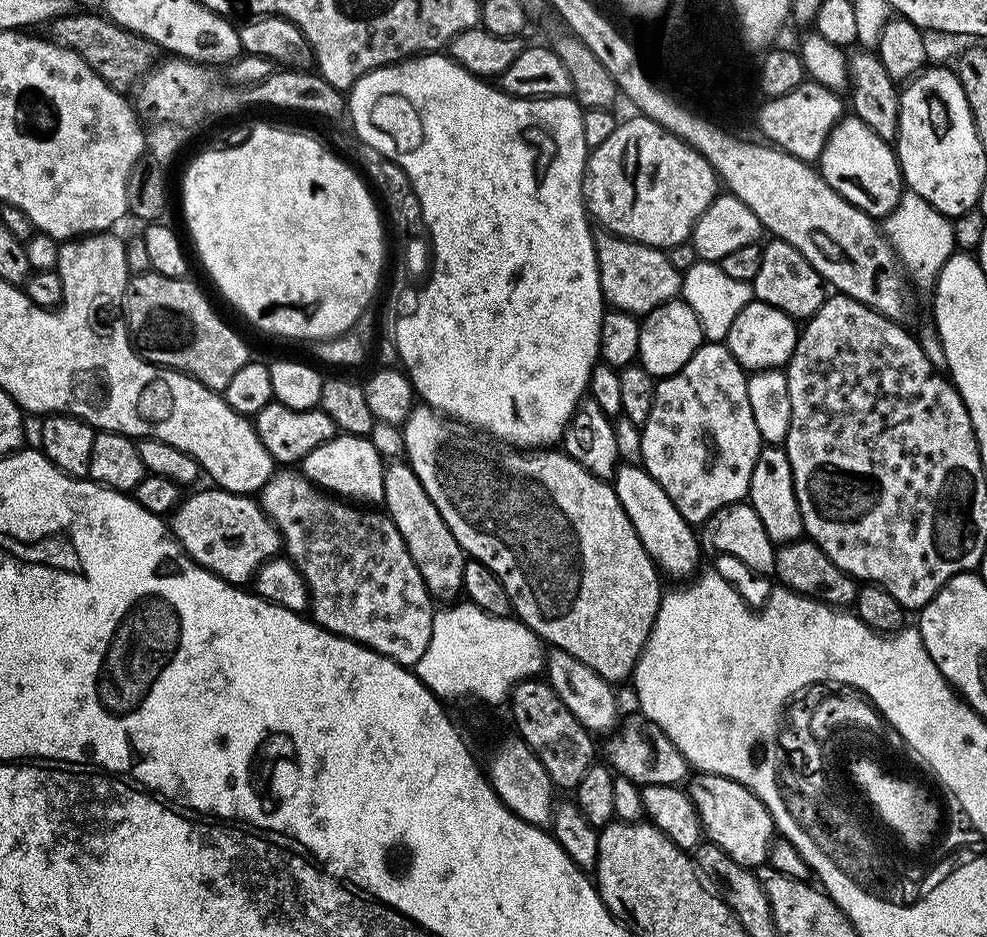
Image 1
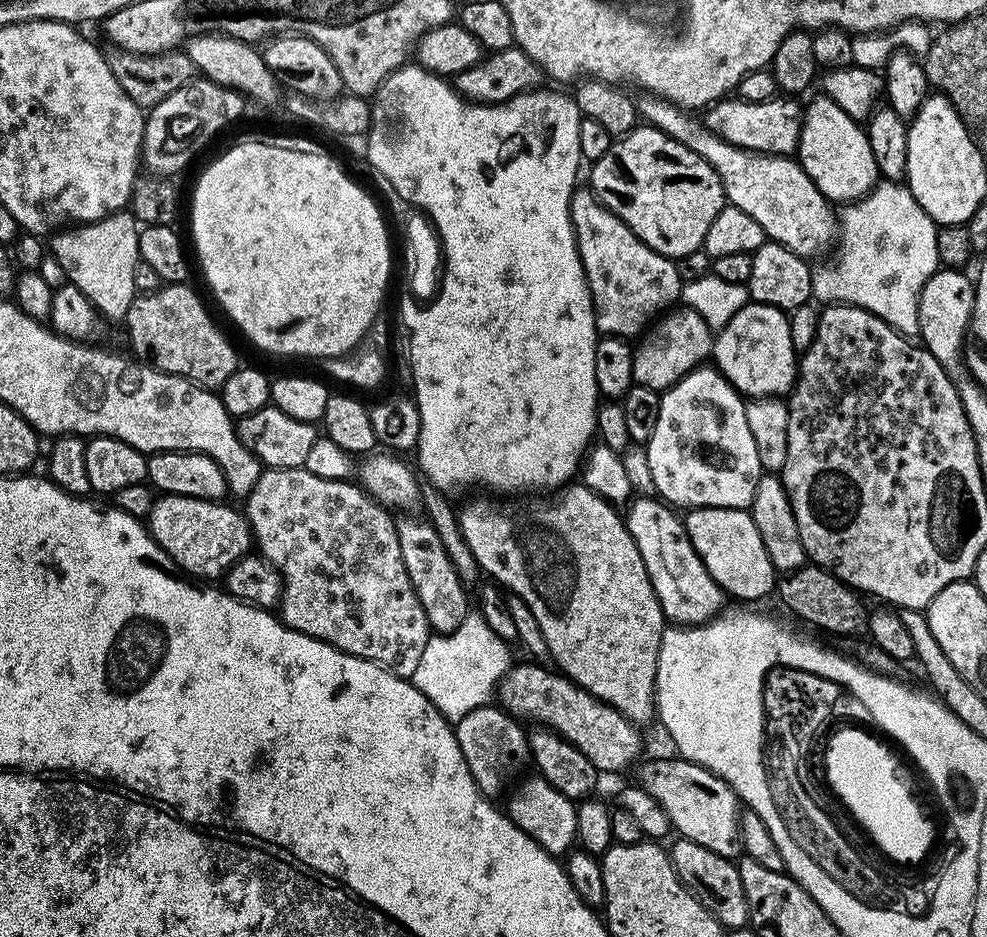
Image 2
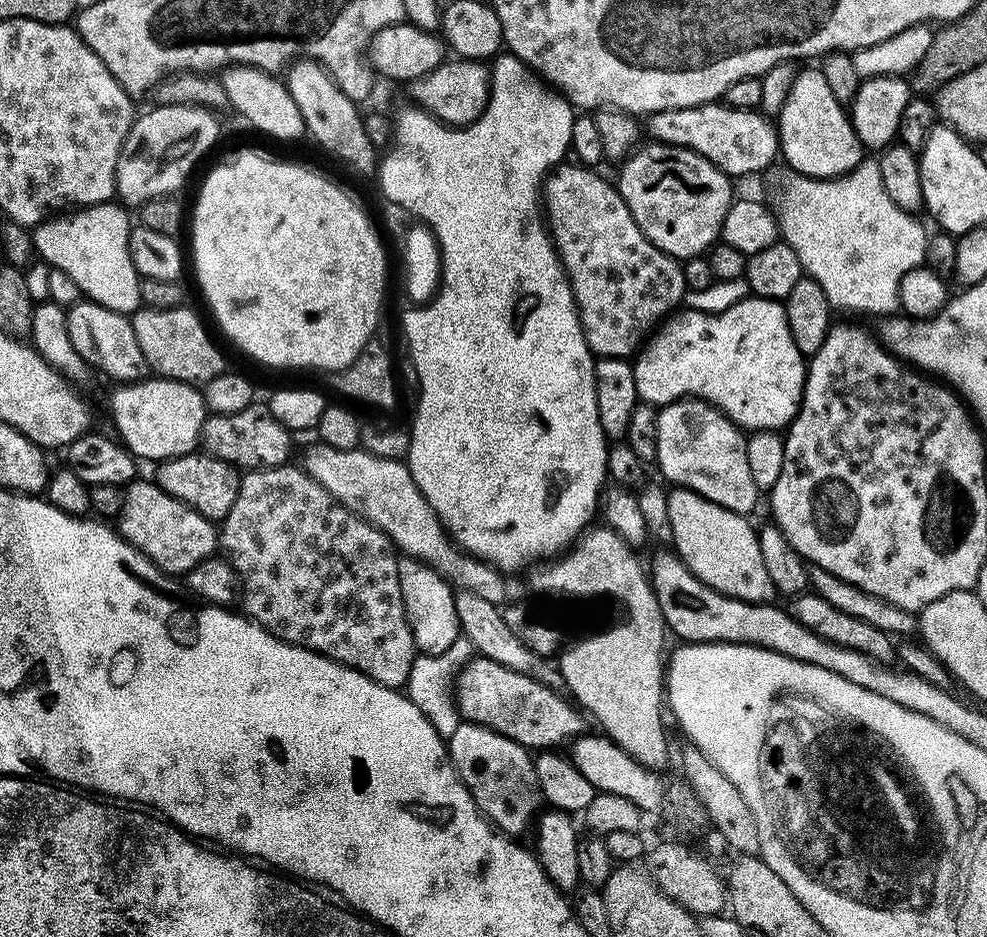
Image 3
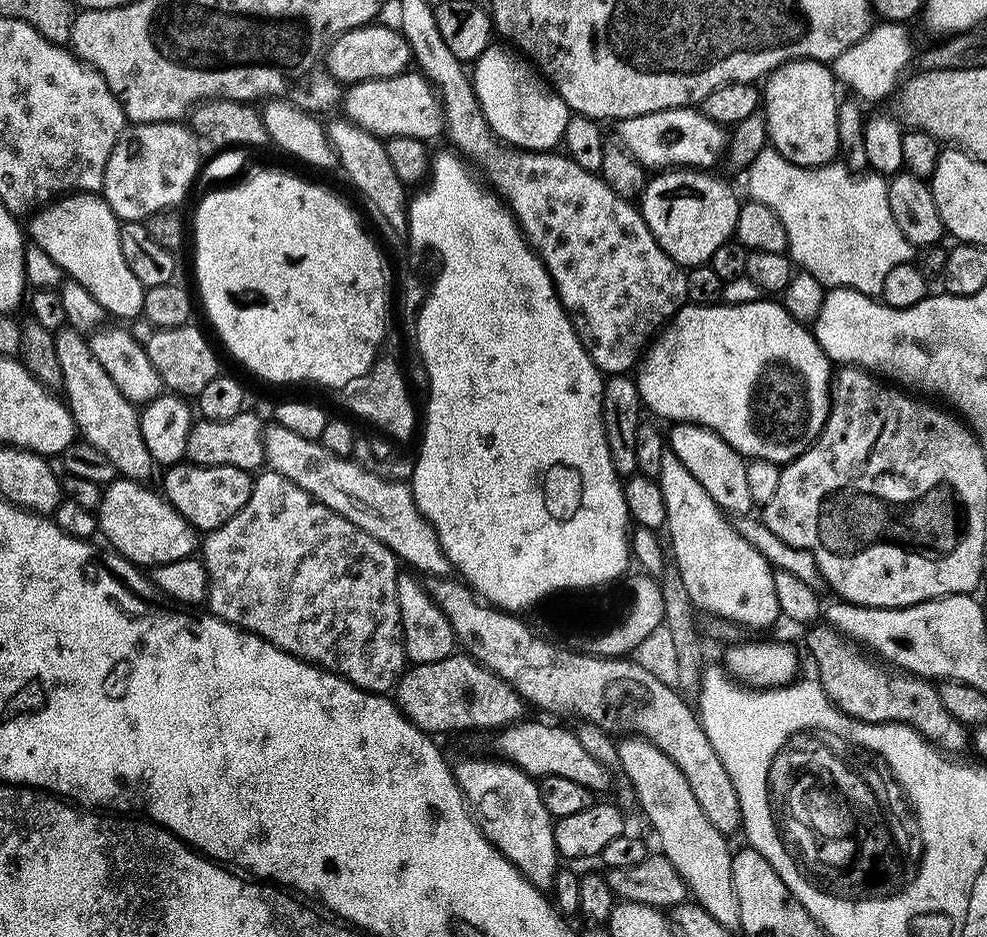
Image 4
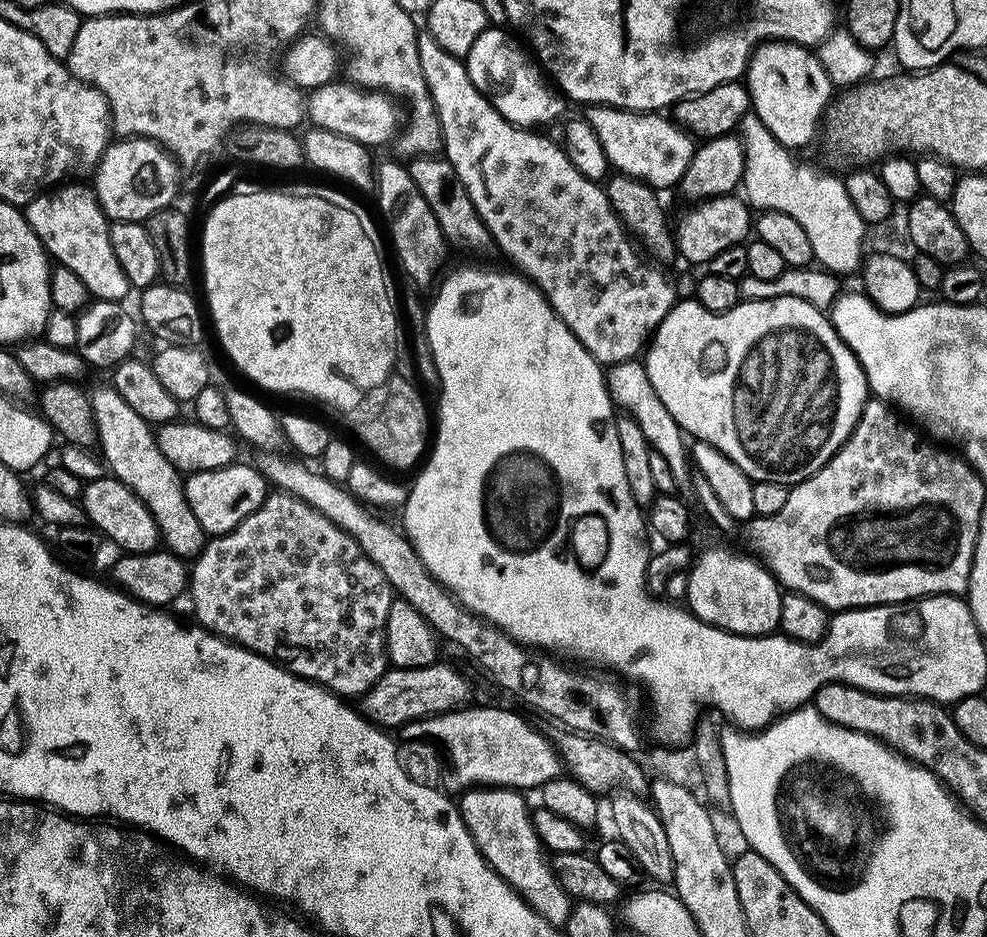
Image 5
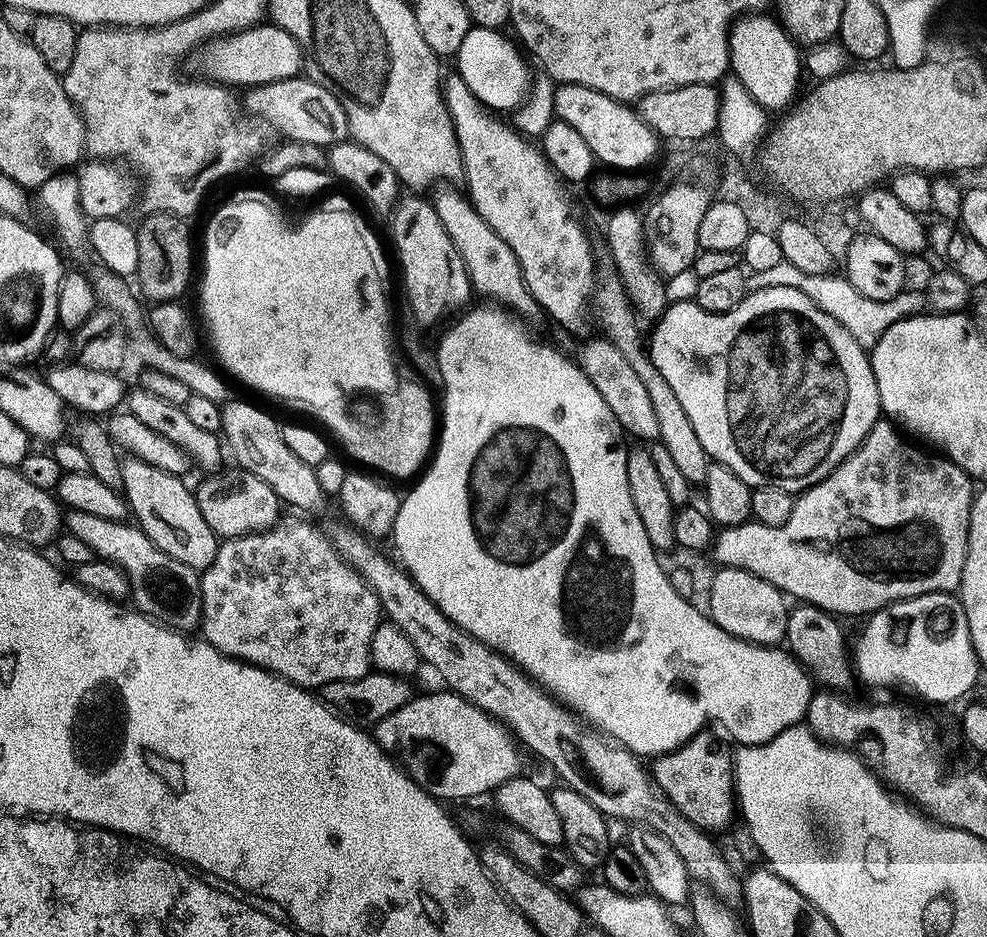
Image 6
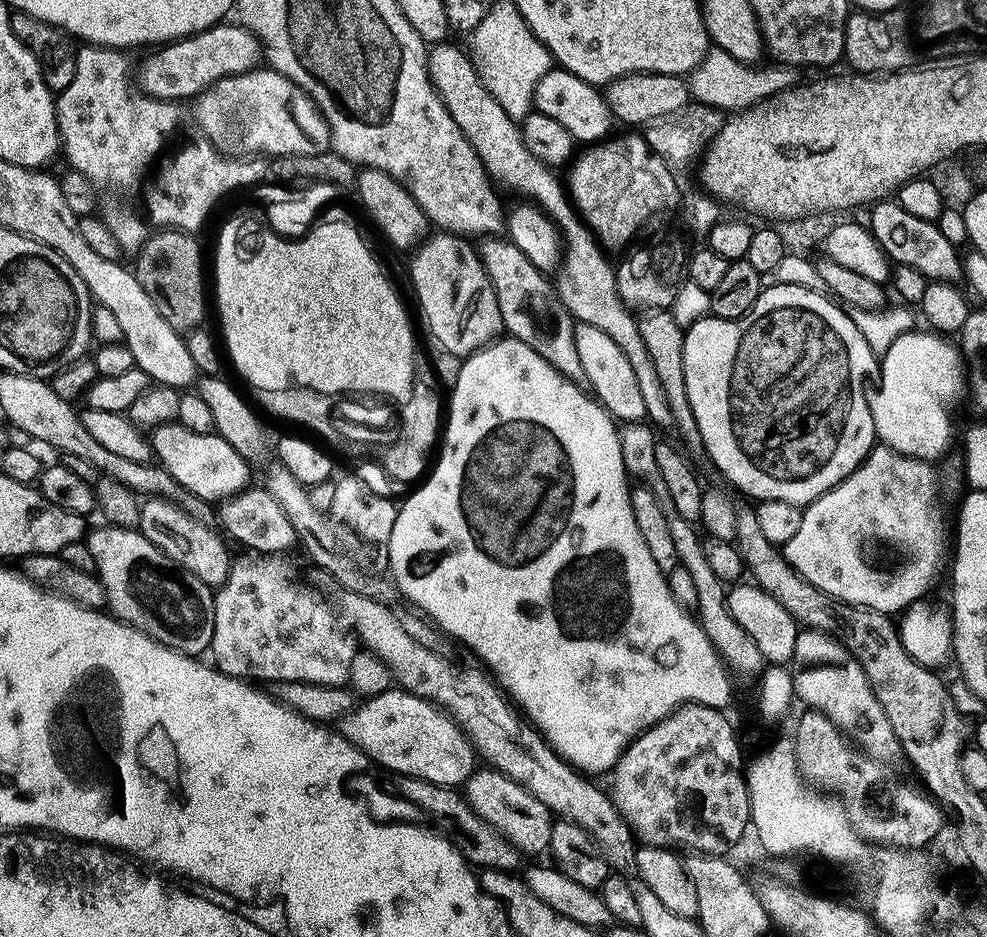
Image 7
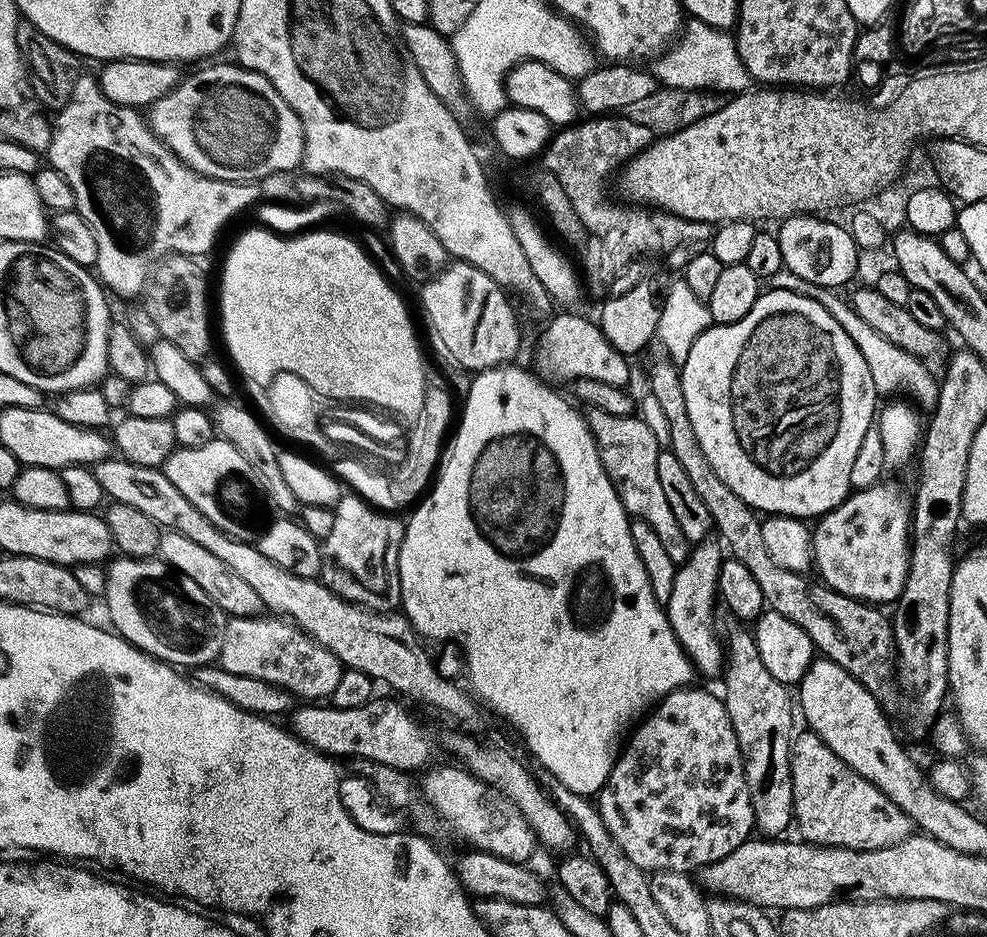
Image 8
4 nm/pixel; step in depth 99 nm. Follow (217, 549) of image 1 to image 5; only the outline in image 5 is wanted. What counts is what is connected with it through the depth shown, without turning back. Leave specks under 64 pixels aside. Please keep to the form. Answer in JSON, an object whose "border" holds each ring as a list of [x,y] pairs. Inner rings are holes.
{"border":[[[105,474],[85,483],[84,493],[80,495],[79,505],[84,509],[87,523],[101,537],[113,540],[114,543],[128,554],[155,552],[161,543],[160,531],[154,522],[154,514],[146,510],[142,498],[129,490],[122,481],[111,474]]]}

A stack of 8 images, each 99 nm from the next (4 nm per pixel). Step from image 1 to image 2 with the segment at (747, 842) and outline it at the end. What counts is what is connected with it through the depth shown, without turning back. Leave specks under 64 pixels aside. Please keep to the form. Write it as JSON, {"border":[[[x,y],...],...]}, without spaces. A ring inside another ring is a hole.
{"border":[[[683,758],[675,759],[648,761],[645,759],[639,765],[639,768],[641,767],[639,787],[644,788],[650,794],[650,798],[654,798],[654,802],[658,802],[658,806],[662,806],[669,825],[675,831],[677,828],[683,839],[698,842],[698,846],[706,846],[706,850],[714,850],[714,854],[722,854],[729,858],[739,857],[742,852],[742,804],[736,792],[721,776],[715,776],[710,769],[703,768],[701,764],[695,764]]]}

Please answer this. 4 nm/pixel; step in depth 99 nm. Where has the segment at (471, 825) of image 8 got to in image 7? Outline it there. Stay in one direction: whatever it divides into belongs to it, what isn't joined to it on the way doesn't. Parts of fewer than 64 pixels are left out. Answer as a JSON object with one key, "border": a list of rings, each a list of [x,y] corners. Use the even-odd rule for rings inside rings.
{"border":[[[488,768],[478,770],[463,785],[462,795],[478,818],[498,830],[498,834],[502,834],[502,838],[509,840],[525,857],[540,856],[543,852],[545,855],[549,851],[554,823],[552,811],[542,806],[534,794],[518,786],[518,782],[506,778],[506,774]]]}

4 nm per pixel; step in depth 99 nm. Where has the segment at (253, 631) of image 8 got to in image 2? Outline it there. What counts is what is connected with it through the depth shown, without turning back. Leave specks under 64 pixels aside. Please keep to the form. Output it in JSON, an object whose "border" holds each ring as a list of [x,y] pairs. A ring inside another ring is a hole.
{"border":[[[311,467],[303,468],[269,468],[261,471],[254,490],[243,501],[242,511],[248,521],[248,528],[252,531],[254,548],[269,564],[276,567],[280,580],[284,583],[284,593],[280,595],[278,615],[285,626],[298,630],[307,636],[318,638],[322,642],[334,645],[351,656],[369,660],[380,664],[388,672],[396,676],[411,678],[414,670],[418,670],[418,662],[426,650],[426,642],[430,635],[426,612],[422,610],[422,602],[418,602],[418,594],[414,594],[414,586],[410,582],[410,574],[406,574],[406,562],[402,562],[402,546],[398,546],[398,530],[393,513],[379,504],[351,479],[331,480],[314,474]]]}

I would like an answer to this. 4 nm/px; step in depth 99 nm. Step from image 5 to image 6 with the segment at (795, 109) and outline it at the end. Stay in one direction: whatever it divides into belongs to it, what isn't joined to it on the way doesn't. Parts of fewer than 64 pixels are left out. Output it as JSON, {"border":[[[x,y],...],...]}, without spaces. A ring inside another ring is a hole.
{"border":[[[745,14],[733,24],[728,33],[728,62],[731,75],[742,82],[749,94],[769,113],[779,113],[797,99],[802,52],[796,41],[788,37],[779,19],[764,15],[768,14]]]}

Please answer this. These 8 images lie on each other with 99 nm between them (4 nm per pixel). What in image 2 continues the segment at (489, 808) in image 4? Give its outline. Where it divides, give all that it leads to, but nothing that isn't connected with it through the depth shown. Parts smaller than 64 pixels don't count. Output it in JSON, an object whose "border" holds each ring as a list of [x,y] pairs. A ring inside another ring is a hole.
{"border":[[[487,704],[482,707],[475,708],[458,720],[455,723],[454,731],[459,749],[462,751],[462,756],[466,760],[467,769],[470,770],[475,784],[478,786],[481,793],[489,798],[496,798],[509,782],[510,778],[518,773],[531,759],[531,752],[528,744],[527,731],[522,730],[523,725],[511,717],[502,708]]]}

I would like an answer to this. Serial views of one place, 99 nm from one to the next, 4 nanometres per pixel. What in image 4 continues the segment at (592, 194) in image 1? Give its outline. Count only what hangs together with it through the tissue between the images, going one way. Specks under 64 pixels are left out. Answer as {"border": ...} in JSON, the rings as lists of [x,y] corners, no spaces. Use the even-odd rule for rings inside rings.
{"border":[[[695,168],[660,170],[638,197],[638,207],[646,226],[650,226],[650,234],[654,234],[658,246],[675,264],[706,264],[722,242],[735,237],[741,197],[736,197],[726,181],[712,175],[716,174]]]}

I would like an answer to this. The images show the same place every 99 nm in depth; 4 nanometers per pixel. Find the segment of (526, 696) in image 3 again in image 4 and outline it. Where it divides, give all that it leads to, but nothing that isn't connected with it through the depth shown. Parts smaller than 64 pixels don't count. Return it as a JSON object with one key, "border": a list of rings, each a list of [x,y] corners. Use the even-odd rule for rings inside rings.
{"border":[[[453,654],[442,662],[412,664],[396,682],[394,703],[411,724],[429,734],[468,732],[471,728],[499,730],[517,723],[526,711],[524,699],[511,686],[467,654]]]}

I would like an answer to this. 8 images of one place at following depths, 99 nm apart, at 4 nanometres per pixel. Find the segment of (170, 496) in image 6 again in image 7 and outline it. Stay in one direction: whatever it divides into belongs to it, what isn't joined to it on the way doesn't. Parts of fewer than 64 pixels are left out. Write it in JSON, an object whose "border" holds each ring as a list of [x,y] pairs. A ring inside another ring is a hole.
{"border":[[[148,498],[140,505],[139,531],[158,550],[162,550],[178,567],[185,568],[194,578],[213,590],[221,588],[232,569],[233,557],[228,556],[228,548],[223,540],[213,531],[213,527],[190,518],[177,504],[170,500]]]}

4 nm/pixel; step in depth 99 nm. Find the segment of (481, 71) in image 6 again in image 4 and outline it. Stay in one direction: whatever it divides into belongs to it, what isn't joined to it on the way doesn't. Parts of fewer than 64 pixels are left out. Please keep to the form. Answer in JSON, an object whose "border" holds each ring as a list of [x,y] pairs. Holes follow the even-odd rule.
{"border":[[[490,47],[484,51],[482,57],[482,64],[485,64],[482,107],[488,125],[504,143],[514,148],[523,148],[525,152],[547,152],[555,149],[563,141],[566,122],[570,115],[566,102],[523,55],[512,51],[513,53],[508,52],[503,56],[496,51],[495,47]]]}

